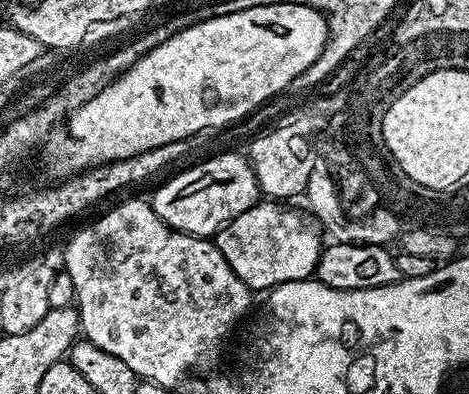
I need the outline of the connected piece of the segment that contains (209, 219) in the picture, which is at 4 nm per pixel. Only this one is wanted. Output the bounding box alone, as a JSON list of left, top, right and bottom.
[152,151,260,237]

